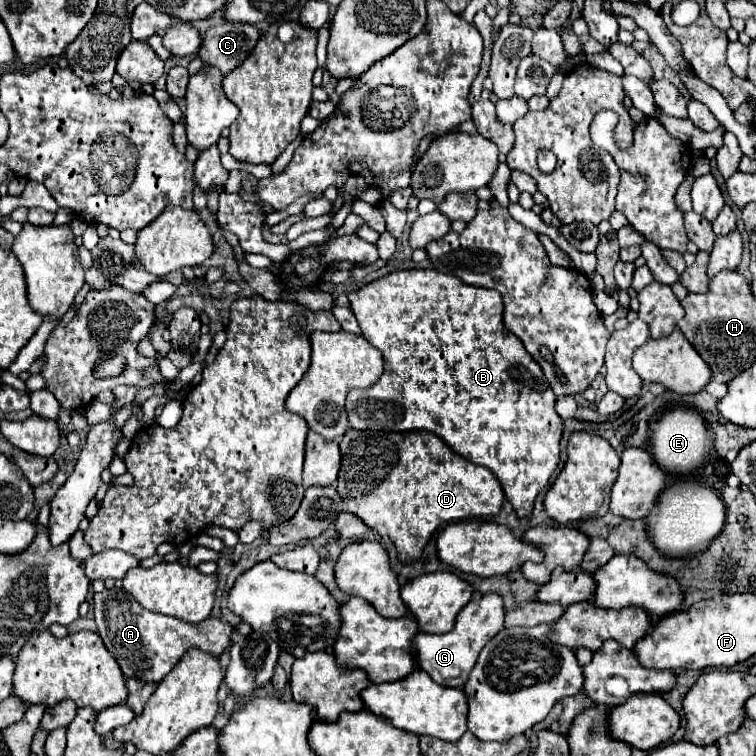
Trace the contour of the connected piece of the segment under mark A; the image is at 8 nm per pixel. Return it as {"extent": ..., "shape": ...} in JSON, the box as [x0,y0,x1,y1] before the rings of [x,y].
{"extent":[94,589,234,683],"shape":[[[106,589],[102,593],[96,593],[94,613],[98,635],[102,637],[112,657],[118,661],[124,677],[136,677],[144,683],[160,683],[188,649],[196,647],[204,653],[220,657],[230,647],[230,637],[234,633],[232,625],[222,623],[216,617],[208,617],[198,625],[190,625],[174,617],[146,611],[132,597],[128,597],[128,593],[122,595],[120,589]]]}

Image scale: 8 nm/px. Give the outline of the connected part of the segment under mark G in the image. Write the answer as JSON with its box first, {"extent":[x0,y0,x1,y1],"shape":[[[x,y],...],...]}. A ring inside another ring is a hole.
{"extent":[414,593,504,689],"shape":[[[496,593],[482,595],[478,601],[470,601],[456,617],[456,625],[452,631],[444,635],[430,635],[430,633],[416,633],[414,635],[414,651],[418,667],[424,669],[436,683],[444,687],[456,687],[460,689],[466,683],[466,677],[470,669],[474,667],[474,661],[478,659],[478,649],[498,633],[498,629],[504,627],[504,607],[502,599]]]}

